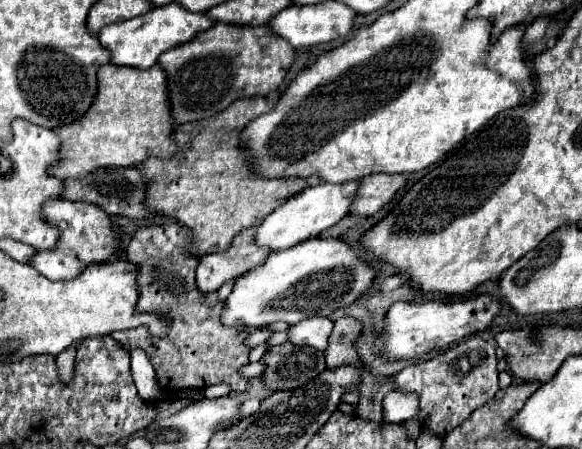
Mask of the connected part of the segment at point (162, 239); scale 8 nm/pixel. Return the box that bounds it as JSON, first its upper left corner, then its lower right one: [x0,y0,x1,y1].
[112,222,251,393]

